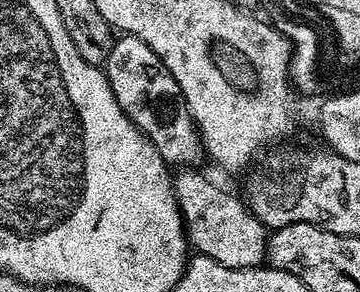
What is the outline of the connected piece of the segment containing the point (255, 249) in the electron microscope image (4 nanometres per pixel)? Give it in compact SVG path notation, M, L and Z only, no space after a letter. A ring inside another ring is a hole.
M187 166L173 176L175 201L183 216L190 247L198 255L213 258L221 266L230 268L258 268L267 259L269 228L249 210L246 203L239 201L231 192L214 184L207 176ZM179 172L179 173L178 173Z

